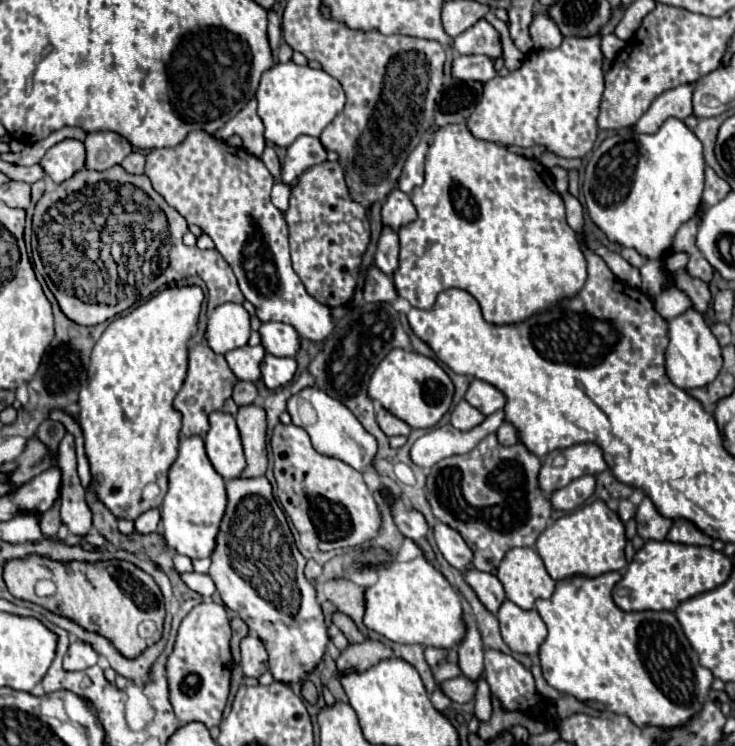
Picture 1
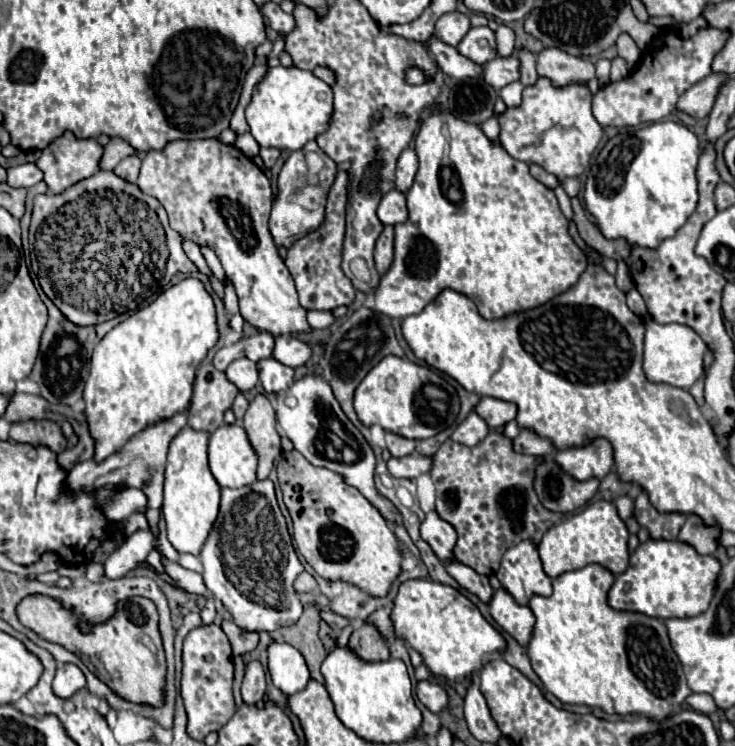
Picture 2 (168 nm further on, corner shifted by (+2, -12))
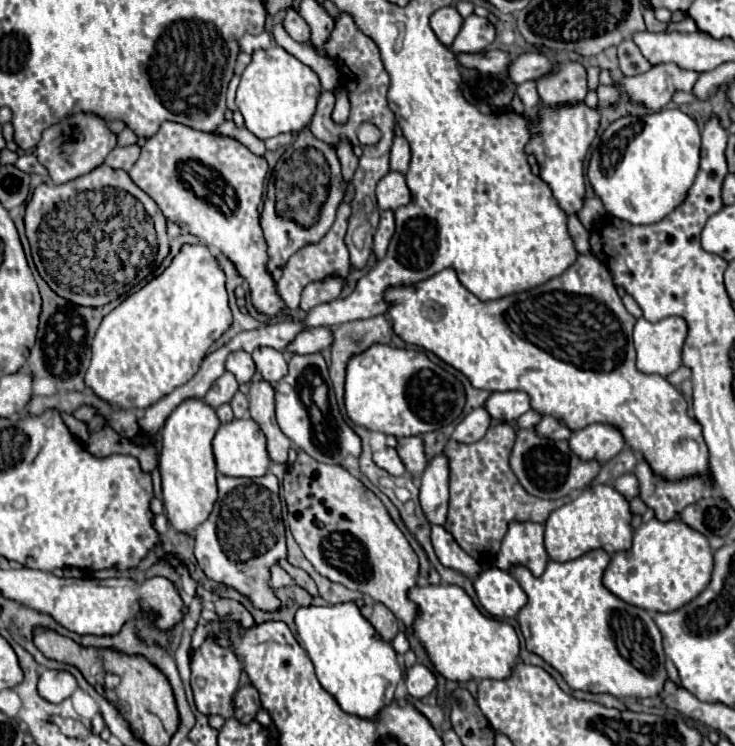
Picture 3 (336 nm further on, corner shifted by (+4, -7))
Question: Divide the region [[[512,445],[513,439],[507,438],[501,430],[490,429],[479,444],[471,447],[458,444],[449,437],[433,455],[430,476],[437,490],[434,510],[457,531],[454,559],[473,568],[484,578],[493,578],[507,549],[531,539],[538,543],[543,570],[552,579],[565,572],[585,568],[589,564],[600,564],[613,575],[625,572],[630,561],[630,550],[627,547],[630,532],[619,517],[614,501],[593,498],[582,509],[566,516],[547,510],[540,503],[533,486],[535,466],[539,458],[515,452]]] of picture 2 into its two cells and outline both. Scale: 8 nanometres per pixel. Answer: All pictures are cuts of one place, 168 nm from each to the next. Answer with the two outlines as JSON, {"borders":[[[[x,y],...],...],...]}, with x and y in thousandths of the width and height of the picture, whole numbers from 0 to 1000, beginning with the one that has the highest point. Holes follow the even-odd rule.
{"borders":[[[[667,575],[652,595],[641,599],[623,595],[611,586],[588,614],[585,638],[595,657],[590,684],[622,712],[616,747],[659,775],[671,775],[675,771],[690,736],[703,732],[712,724],[735,727],[741,713],[769,693],[765,688],[750,686],[739,680],[728,662],[725,642],[733,614],[701,606],[697,597],[698,588],[690,587],[682,576]]],[[[807,668],[792,682],[781,685],[750,705],[732,727],[733,747],[744,772],[751,776],[774,765],[796,761],[801,756],[816,756],[834,771],[841,771],[854,760],[857,737],[854,724],[857,713],[842,693],[835,672]]]]}

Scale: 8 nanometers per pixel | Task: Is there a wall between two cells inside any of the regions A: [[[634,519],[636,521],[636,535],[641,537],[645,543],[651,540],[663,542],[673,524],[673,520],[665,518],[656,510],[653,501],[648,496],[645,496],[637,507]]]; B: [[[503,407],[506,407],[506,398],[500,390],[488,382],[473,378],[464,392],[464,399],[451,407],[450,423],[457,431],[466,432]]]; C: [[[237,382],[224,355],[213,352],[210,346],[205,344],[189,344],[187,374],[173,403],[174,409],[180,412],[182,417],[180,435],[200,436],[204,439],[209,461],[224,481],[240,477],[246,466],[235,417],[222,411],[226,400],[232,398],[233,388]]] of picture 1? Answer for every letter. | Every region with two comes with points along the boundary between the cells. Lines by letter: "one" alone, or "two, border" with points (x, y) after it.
A: one
B: two, border (464, 399), (476, 407), (485, 417)
C: two, border (221, 411), (215, 410), (207, 417), (208, 429), (204, 439)

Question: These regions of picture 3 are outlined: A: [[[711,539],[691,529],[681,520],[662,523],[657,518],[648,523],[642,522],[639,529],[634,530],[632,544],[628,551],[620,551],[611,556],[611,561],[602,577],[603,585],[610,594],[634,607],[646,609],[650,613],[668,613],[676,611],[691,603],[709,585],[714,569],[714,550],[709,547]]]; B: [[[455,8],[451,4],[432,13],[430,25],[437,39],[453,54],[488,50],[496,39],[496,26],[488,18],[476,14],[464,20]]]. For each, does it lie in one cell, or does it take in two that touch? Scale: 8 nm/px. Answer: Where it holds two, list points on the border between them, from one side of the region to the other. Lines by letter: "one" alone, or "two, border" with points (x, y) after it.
A: one
B: two, border (463, 19), (456, 34), (450, 48)

